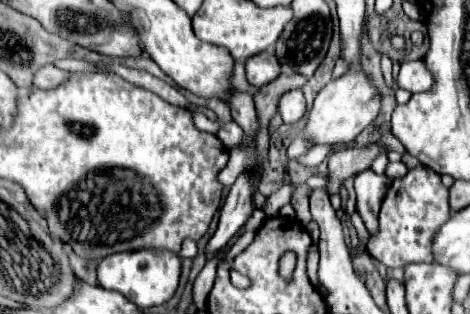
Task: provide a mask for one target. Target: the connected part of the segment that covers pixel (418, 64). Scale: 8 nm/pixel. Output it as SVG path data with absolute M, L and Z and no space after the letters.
M414 60L414 62L402 62L400 74L398 74L398 86L408 90L408 92L424 92L432 88L432 72L428 72L428 66L424 60Z

